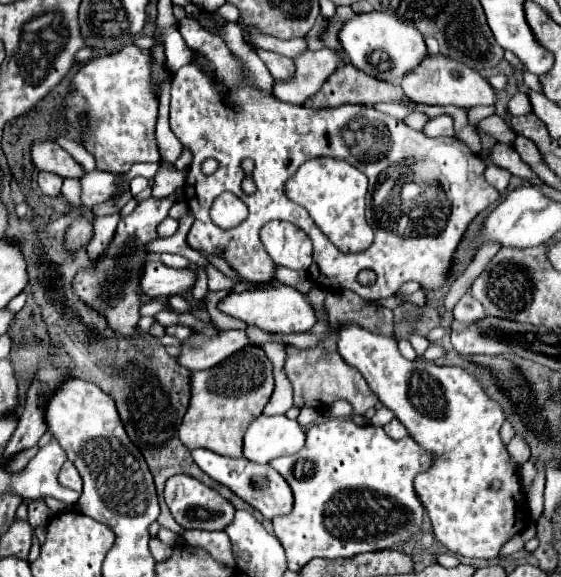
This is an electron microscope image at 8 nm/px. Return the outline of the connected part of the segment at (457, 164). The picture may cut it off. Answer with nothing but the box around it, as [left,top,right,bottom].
[171,19,501,301]

